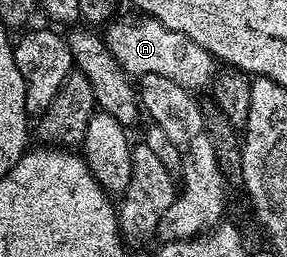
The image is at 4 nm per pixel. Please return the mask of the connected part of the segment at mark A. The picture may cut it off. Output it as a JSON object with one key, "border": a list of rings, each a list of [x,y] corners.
{"border":[[[148,16],[139,19],[143,20],[114,21],[108,25],[106,29],[108,32],[105,32],[108,41],[119,40],[119,44],[112,45],[112,55],[128,77],[138,78],[153,73],[159,77],[168,77],[170,81],[190,92],[198,92],[197,90],[210,87],[219,70],[215,57],[198,46],[197,42],[193,42],[187,34],[169,30],[159,20]]]}

